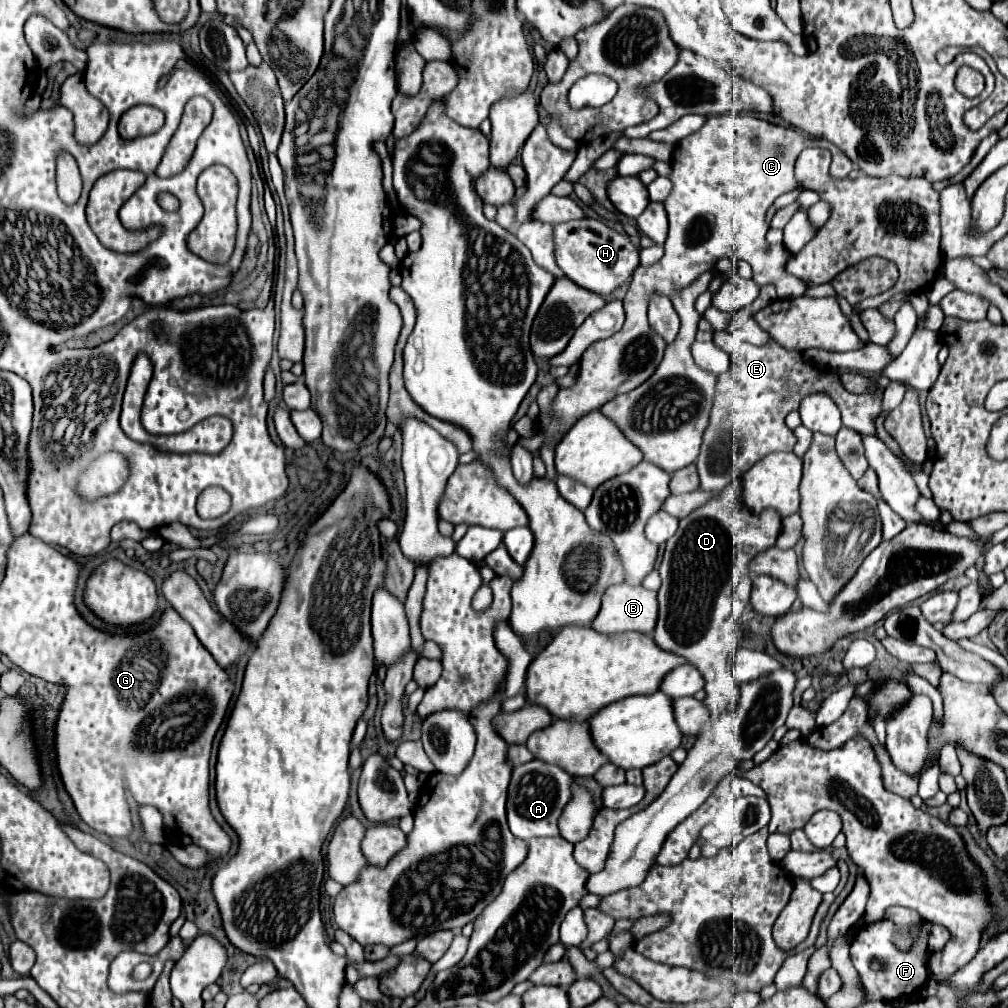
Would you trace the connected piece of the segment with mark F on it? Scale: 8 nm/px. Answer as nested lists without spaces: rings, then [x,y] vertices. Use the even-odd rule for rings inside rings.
[[[889,919],[869,923],[865,925],[853,939],[851,943],[851,961],[861,977],[861,983],[867,991],[869,1001],[893,1001],[897,997],[907,997],[919,993],[925,983],[927,983],[927,967],[929,967],[929,957],[933,953],[943,951],[945,943],[949,941],[949,931],[941,925],[935,925],[931,921],[923,921],[915,927],[913,935],[913,945],[909,951],[901,951],[893,943],[893,935],[897,933],[897,925]]]

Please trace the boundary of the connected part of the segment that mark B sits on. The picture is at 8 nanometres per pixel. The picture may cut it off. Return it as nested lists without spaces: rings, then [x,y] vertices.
[[[619,583],[609,587],[603,593],[603,603],[601,603],[601,611],[595,617],[595,621],[591,623],[591,627],[599,633],[625,633],[625,631],[639,631],[639,633],[647,633],[653,635],[657,623],[657,593],[649,591],[641,585],[633,587],[627,583]]]

